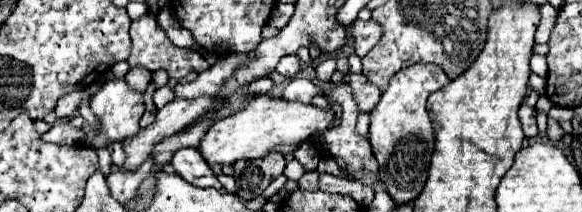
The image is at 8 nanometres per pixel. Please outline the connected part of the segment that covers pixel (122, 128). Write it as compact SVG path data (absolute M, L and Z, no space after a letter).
M110 79L102 85L102 89L92 97L90 101L90 109L96 117L96 121L100 123L98 129L94 129L92 125L84 123L82 125L82 131L84 131L84 139L82 143L94 151L102 149L102 147L108 147L112 143L121 142L126 138L135 136L140 127L138 127L138 121L144 113L144 99L142 99L142 93L136 93L132 89L128 89L126 81L124 79Z

